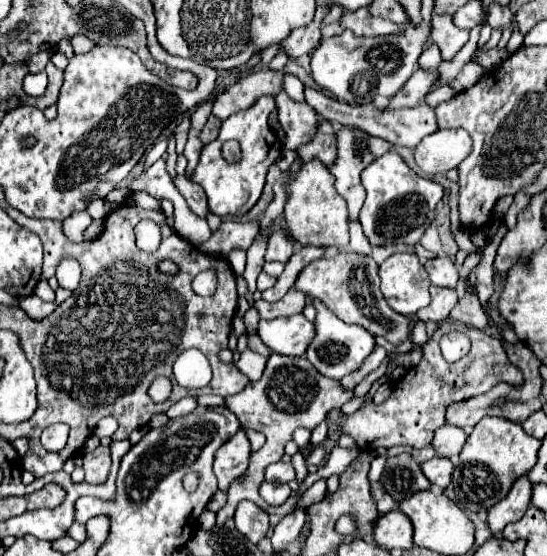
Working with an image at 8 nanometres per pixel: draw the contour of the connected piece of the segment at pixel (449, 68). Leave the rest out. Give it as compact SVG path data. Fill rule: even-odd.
M480 27L472 29L472 31L470 31L470 39L468 39L468 43L462 47L462 51L456 53L454 59L450 59L450 61L442 61L442 63L440 63L440 69L438 69L440 79L436 81L436 87L446 85L448 81L452 81L452 79L460 73L460 69L470 61L472 53L474 53L476 47L478 47L478 33L480 33Z

